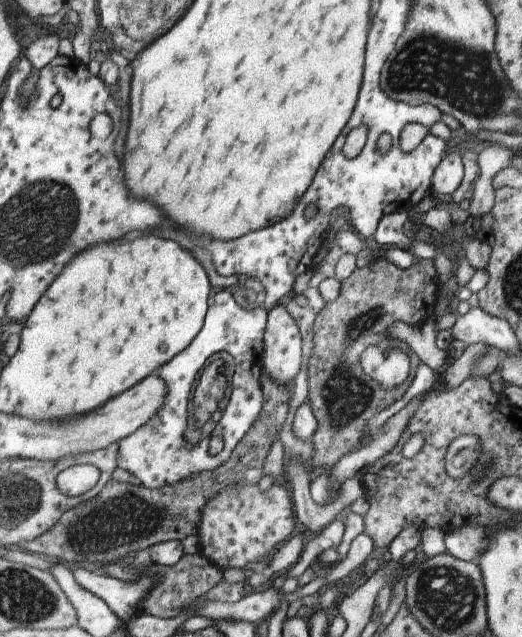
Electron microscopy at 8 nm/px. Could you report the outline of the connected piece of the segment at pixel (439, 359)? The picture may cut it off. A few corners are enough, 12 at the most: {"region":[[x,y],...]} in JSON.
{"region":[[432,316],[420,326],[396,322],[390,338],[404,342],[434,373],[454,359],[434,344]]}

